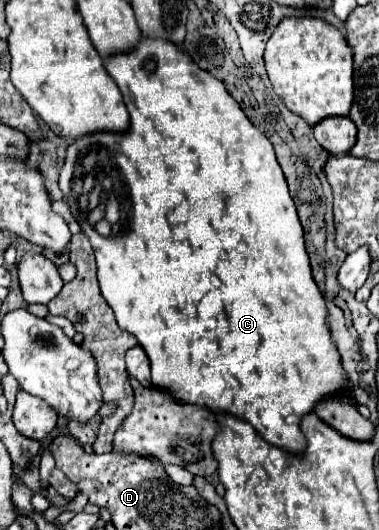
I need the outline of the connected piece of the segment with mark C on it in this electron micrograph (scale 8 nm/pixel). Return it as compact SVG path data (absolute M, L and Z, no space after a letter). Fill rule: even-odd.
M141 37L139 43L133 47L133 51L109 55L105 59L105 69L117 81L117 87L123 95L123 101L131 115L129 127L123 133L97 131L97 133L77 137L69 145L65 163L59 173L59 187L65 193L65 197L69 199L73 165L75 165L79 153L85 153L93 145L105 145L113 153L117 165L125 177L125 183L129 187L131 211L129 211L127 227L121 235L103 237L97 231L93 231L93 227L81 227L83 233L89 237L91 247L97 257L97 277L99 277L101 293L103 293L105 301L113 309L119 327L133 333L137 337L139 345L145 349L145 353L151 361L153 385L167 387L167 391L173 391L173 395L179 401L205 405L211 411L233 413L233 415L249 421L267 443L301 453L305 447L305 439L299 429L299 419L305 413L313 411L313 407L317 405L319 399L325 399L339 391L349 391L351 383L339 363L339 353L329 337L329 329L327 329L327 321L325 321L327 319L325 299L311 277L309 257L307 257L305 243L303 243L303 227L299 223L293 199L287 189L287 181L283 177L283 171L275 159L271 141L247 119L247 115L243 113L239 103L225 89L223 81L219 81L217 77L213 77L207 71L201 71L185 49L181 49L179 45L175 45L167 39Z

